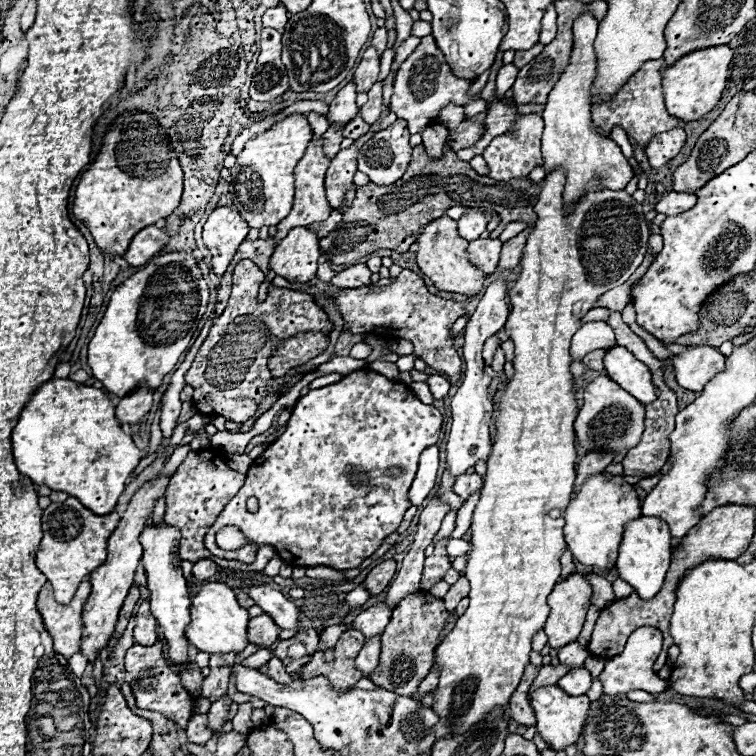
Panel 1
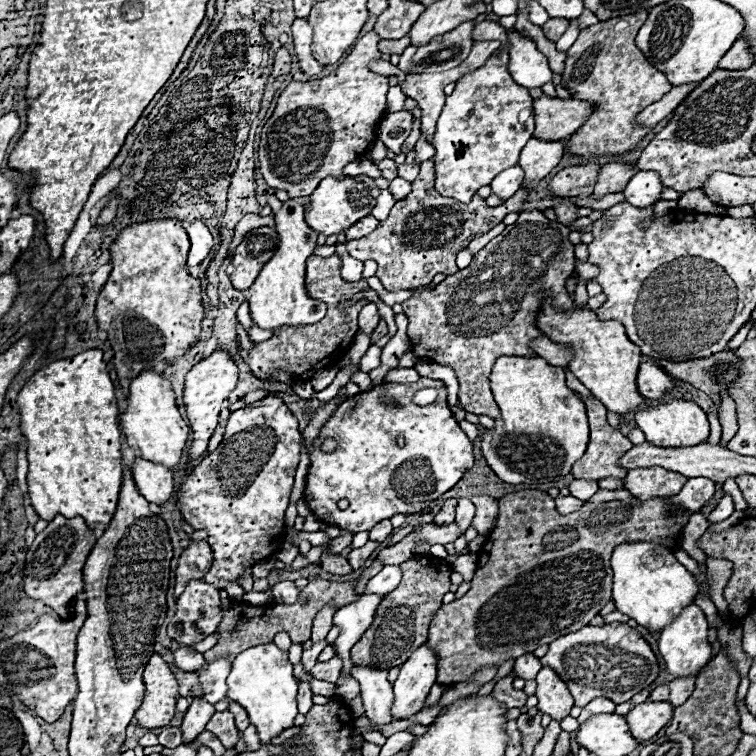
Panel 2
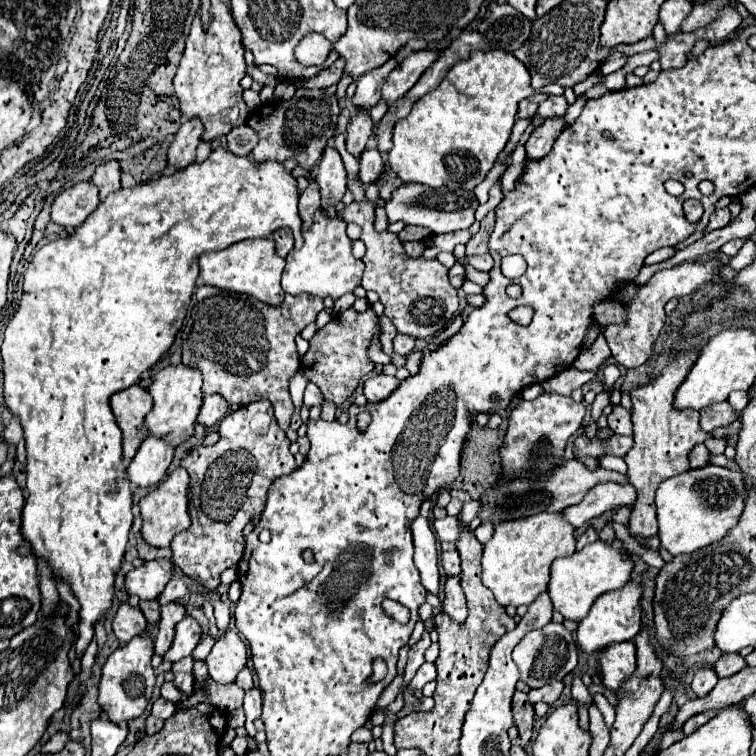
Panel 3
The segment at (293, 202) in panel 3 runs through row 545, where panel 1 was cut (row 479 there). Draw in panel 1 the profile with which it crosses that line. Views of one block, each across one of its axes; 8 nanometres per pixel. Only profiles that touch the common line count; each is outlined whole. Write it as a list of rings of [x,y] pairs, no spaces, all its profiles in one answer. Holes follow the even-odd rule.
[[[52,378],[44,382],[26,404],[12,432],[14,460],[18,470],[38,486],[48,486],[50,490],[66,492],[68,496],[78,498],[88,510],[92,510],[98,516],[110,514],[124,492],[126,480],[130,478],[130,474],[142,458],[142,452],[136,448],[132,438],[124,434],[118,426],[114,410],[116,408],[108,394],[98,388],[84,386],[68,378]]]

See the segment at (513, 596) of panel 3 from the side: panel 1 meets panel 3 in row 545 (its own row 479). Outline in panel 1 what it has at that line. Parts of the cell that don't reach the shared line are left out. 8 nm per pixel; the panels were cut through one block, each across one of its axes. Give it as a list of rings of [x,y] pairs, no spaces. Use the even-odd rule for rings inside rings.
[[[554,170],[540,184],[536,202],[538,220],[524,248],[520,278],[508,292],[512,308],[504,330],[516,346],[516,358],[512,360],[516,372],[514,378],[506,382],[506,390],[500,398],[498,432],[492,444],[480,502],[472,516],[470,530],[474,550],[464,572],[470,580],[470,606],[436,648],[440,680],[432,704],[432,710],[438,712],[438,724],[432,728],[436,740],[442,740],[444,736],[462,736],[484,722],[496,706],[508,710],[510,696],[516,690],[526,664],[530,664],[532,638],[548,620],[550,608],[546,598],[560,578],[560,556],[566,548],[562,534],[564,518],[550,518],[548,512],[552,508],[564,510],[568,506],[576,478],[574,420],[578,408],[574,398],[574,376],[568,370],[572,362],[570,340],[580,328],[580,318],[592,308],[596,298],[606,290],[622,286],[634,274],[642,264],[648,246],[648,222],[642,204],[634,202],[630,194],[624,190],[590,192],[576,210],[566,212],[562,202],[564,182],[564,172]]]

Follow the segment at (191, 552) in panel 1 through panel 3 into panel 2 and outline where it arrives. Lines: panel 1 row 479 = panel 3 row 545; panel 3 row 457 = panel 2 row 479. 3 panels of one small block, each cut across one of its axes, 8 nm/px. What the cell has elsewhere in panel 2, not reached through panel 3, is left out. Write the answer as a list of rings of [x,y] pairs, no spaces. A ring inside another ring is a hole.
[[[266,396],[240,410],[234,410],[226,422],[222,444],[186,476],[182,490],[178,492],[178,502],[182,502],[182,518],[194,530],[208,530],[206,540],[214,552],[214,562],[202,578],[204,582],[216,584],[218,588],[224,588],[226,582],[238,582],[242,568],[252,568],[282,546],[286,536],[284,512],[288,508],[294,472],[300,462],[300,442],[302,434],[298,430],[298,420],[292,416],[284,400],[278,396]]]

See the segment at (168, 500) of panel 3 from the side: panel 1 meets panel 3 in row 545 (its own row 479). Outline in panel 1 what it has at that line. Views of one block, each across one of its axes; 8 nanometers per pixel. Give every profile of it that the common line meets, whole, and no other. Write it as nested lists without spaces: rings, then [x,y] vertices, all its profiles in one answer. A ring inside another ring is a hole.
[[[156,474],[152,480],[148,480],[130,500],[128,504],[128,510],[122,514],[116,530],[112,532],[112,536],[108,538],[108,558],[106,562],[96,568],[92,574],[90,574],[90,584],[92,584],[92,592],[90,592],[90,598],[88,602],[84,604],[84,612],[82,612],[82,622],[84,622],[84,632],[82,632],[82,654],[88,656],[90,662],[96,660],[96,654],[108,644],[112,632],[114,632],[114,626],[116,626],[116,620],[118,620],[118,612],[124,604],[124,598],[128,596],[128,590],[132,586],[132,576],[134,576],[134,570],[136,566],[140,564],[142,560],[142,546],[138,544],[138,538],[144,530],[144,526],[148,524],[150,516],[152,516],[152,510],[154,510],[154,504],[158,498],[164,496],[166,492],[166,486],[168,486],[168,476],[164,474]]]

